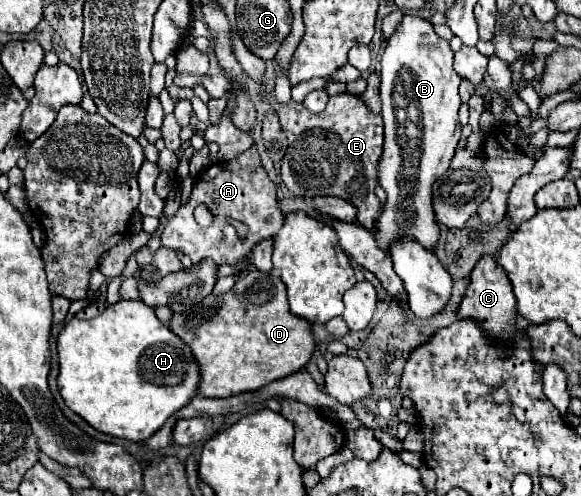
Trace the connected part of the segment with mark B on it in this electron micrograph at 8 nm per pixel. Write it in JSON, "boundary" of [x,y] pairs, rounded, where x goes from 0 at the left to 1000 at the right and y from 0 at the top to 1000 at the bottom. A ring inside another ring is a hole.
{"boundary":[[[694,32],[694,44],[666,81],[656,117],[656,210],[663,242],[663,294],[652,339],[652,371],[666,387],[659,427],[645,448],[649,492],[666,504],[680,480],[707,476],[745,504],[756,456],[742,415],[742,371],[766,351],[793,278],[787,238],[790,149],[780,137],[780,101],[756,77],[745,48],[731,36]]]}

